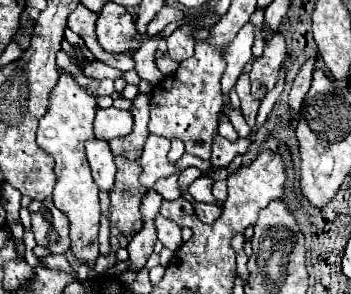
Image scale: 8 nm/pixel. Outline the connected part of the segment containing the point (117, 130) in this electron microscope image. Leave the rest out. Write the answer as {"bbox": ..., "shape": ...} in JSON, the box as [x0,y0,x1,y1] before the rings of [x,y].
{"bbox":[94,109,133,141],"shape":[[[98,109],[96,119],[94,119],[94,137],[110,141],[114,137],[124,137],[132,131],[133,118],[130,110],[116,109]]]}

